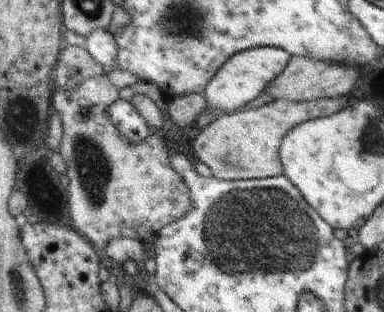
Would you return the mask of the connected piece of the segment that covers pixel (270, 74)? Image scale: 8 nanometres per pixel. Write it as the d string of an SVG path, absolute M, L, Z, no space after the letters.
M277 47L250 48L235 53L219 67L207 83L203 95L208 102L208 107L225 111L225 113L239 111L239 106L243 106L264 92L266 86L285 70L289 59L290 54Z

